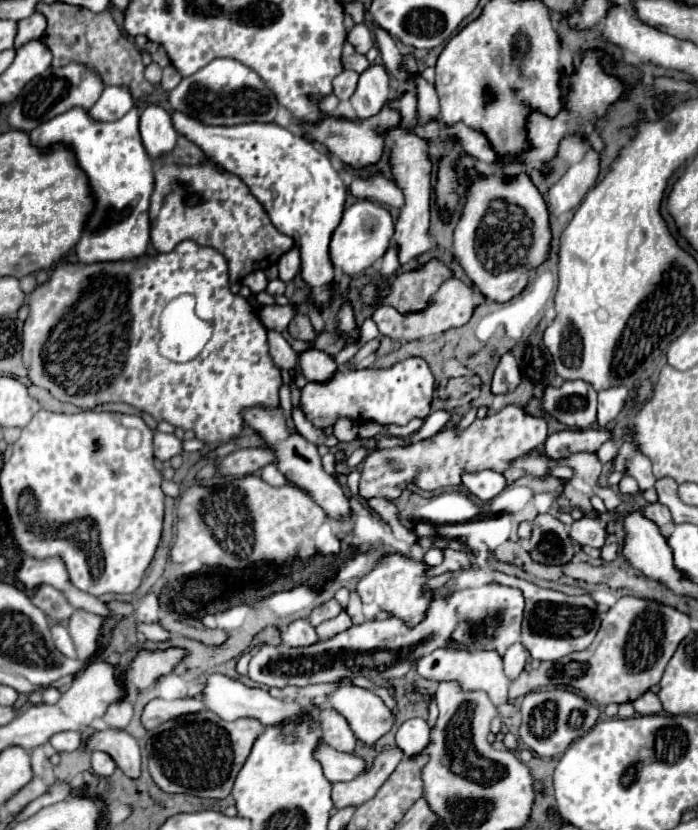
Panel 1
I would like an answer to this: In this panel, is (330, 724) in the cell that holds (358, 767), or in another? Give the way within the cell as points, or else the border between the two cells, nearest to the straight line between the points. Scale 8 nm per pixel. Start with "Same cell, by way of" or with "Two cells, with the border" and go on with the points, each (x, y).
Two cells, with the border (319, 738), (322, 738), (324, 740), (324, 743), (327, 743), (328, 745), (330, 745), (330, 747), (333, 747), (335, 750), (344, 753), (354, 753)

